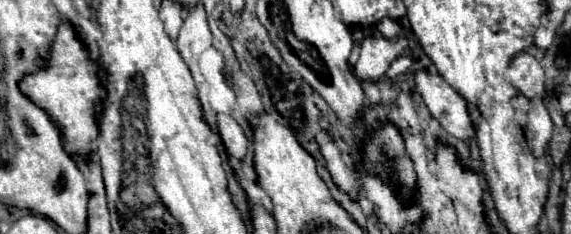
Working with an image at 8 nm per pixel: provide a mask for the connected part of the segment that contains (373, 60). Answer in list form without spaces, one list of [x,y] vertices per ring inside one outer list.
[[[368,35],[360,43],[360,55],[354,65],[356,77],[362,81],[374,81],[386,73],[390,63],[407,47],[406,38],[386,39]]]

